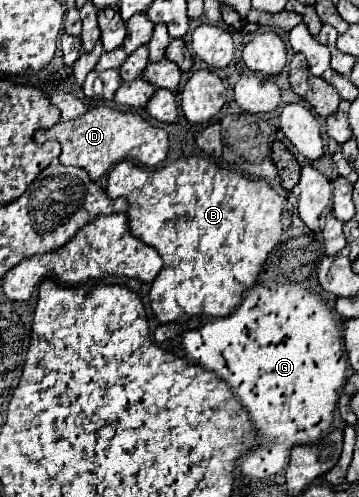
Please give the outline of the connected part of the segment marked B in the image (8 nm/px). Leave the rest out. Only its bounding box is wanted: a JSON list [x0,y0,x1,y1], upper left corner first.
[106,157,282,323]

